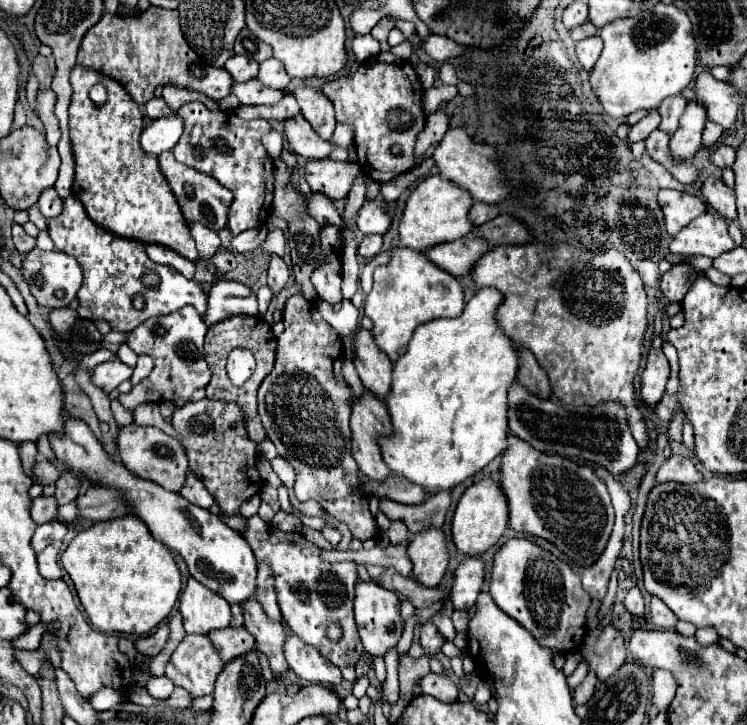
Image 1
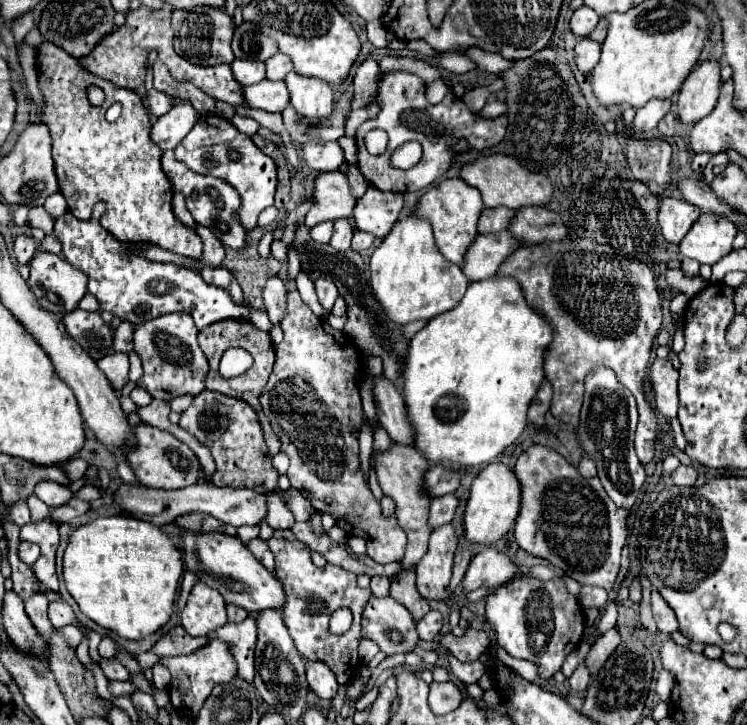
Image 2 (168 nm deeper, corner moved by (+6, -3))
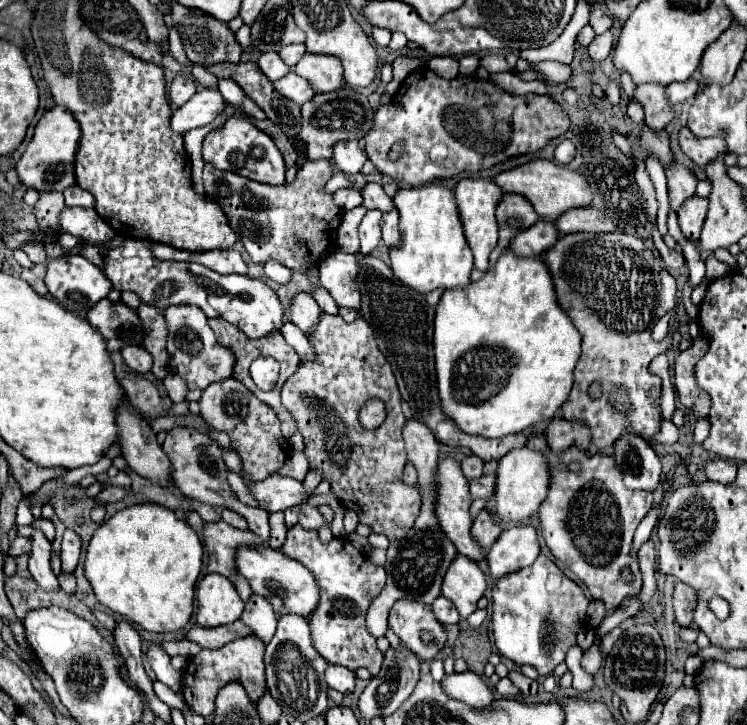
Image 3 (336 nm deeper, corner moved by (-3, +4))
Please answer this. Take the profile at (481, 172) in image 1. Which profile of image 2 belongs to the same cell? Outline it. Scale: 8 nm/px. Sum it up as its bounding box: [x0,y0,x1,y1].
[460,155,554,211]

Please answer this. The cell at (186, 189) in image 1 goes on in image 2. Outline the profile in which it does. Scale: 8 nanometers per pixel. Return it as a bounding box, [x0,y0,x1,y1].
[162,151,248,249]

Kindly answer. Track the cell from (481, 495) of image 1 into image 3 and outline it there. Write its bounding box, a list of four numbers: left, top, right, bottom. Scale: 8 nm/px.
[495,448,549,522]

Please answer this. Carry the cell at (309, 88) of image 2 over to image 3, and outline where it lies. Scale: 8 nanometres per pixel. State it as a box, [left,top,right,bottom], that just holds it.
[295,52,343,94]

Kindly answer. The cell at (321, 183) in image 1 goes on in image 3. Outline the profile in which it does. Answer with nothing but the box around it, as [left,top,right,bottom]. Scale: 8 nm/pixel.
[361,182,395,212]

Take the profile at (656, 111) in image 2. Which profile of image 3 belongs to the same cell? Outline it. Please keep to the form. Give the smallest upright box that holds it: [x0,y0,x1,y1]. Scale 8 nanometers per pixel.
[665,78,699,106]

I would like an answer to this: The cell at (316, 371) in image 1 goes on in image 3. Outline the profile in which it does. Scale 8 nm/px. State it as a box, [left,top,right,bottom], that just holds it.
[281,314,421,542]

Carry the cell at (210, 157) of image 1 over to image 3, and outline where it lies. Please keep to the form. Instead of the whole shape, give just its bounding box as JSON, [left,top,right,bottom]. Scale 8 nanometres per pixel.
[203,116,285,186]

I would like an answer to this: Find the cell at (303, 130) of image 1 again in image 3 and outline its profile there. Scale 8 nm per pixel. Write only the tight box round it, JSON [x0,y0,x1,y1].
[333,140,367,174]

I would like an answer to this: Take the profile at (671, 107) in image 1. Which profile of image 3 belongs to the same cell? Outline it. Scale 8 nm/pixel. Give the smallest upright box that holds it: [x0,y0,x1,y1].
[679,128,725,168]

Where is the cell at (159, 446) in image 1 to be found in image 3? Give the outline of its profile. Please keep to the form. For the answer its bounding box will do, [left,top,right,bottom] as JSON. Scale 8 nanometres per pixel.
[163,428,271,542]

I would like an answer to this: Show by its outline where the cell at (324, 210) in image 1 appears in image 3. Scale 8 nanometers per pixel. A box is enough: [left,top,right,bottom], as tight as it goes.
[337,208,365,254]

